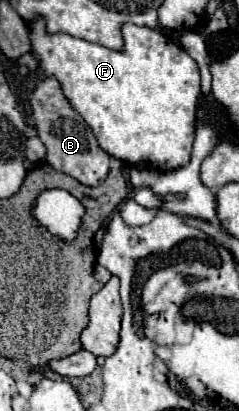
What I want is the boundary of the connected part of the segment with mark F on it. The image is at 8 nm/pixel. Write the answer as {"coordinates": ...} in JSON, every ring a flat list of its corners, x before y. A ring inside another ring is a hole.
{"coordinates":[[42,16,28,22,28,36,32,52,40,58,38,70,46,78,56,78,70,106,86,120,92,128,100,148,134,166,154,170,180,170,190,164,194,128,196,128,196,106,200,96,200,70,198,64,168,36,156,28,140,28,136,24,122,24,122,50,110,50,84,42,66,34,48,34,46,20]]}

